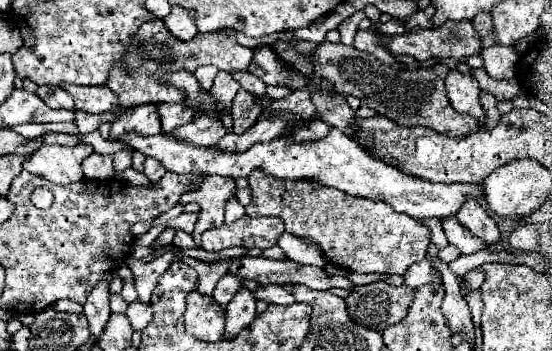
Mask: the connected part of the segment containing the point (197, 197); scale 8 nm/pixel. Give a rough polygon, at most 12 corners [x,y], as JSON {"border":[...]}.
{"border":[[207,176],[189,192],[201,206],[193,238],[223,224],[225,204],[237,194],[233,178]]}

